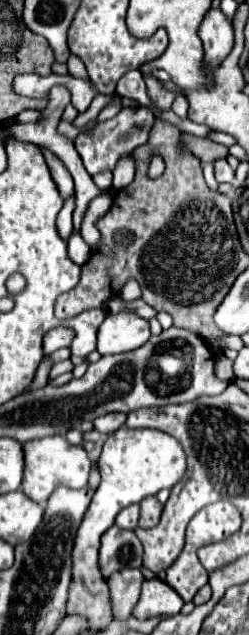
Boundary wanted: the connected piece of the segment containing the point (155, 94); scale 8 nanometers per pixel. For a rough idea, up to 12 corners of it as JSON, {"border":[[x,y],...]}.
{"border":[[153,75],[145,77],[147,95],[159,111],[169,111],[175,93]]}

